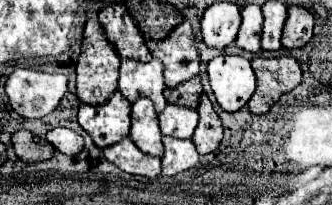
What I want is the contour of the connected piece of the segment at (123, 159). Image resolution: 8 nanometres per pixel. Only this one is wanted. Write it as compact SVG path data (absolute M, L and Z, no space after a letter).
M127 136L127 140L121 140L121 144L113 144L103 150L105 158L129 174L139 174L147 178L157 178L161 174L161 160L143 154Z

